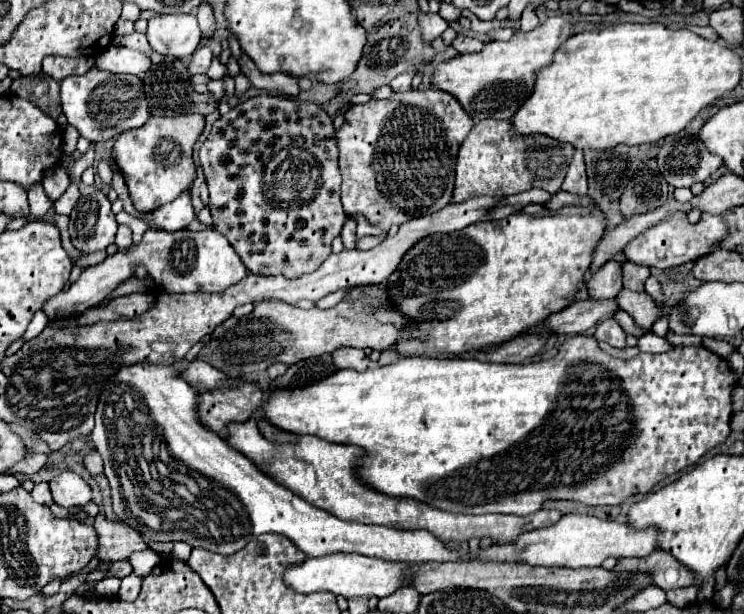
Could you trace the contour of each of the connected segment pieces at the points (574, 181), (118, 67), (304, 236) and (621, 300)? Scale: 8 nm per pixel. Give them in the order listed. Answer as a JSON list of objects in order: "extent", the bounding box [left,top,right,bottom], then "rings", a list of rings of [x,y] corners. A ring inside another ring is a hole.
[{"extent":[563,151,587,195],"rings":[[[575,151],[573,161],[569,165],[567,177],[563,181],[563,191],[575,193],[575,195],[585,195],[587,193],[587,175],[585,163],[583,163],[583,151]]]},{"extent":[95,45,151,75],"rings":[[[109,45],[97,57],[95,67],[103,69],[103,71],[111,71],[111,73],[139,75],[139,73],[145,73],[151,67],[151,59],[145,53],[141,53],[141,51],[133,51],[133,49]]]},{"extent":[199,95,347,279],"rings":[[[271,95],[251,97],[251,99],[235,105],[229,113],[221,115],[215,121],[215,125],[211,129],[211,135],[201,145],[199,159],[201,159],[201,167],[205,171],[207,185],[209,185],[209,209],[213,213],[213,225],[219,233],[223,233],[227,237],[227,241],[231,243],[231,247],[237,251],[237,255],[241,257],[241,261],[245,263],[245,267],[251,273],[283,275],[287,279],[297,279],[299,275],[315,271],[329,257],[331,243],[341,233],[341,227],[343,227],[347,215],[341,207],[341,197],[339,197],[339,193],[341,193],[341,173],[339,173],[339,165],[337,165],[337,141],[335,141],[333,121],[319,105],[299,101],[299,99],[289,99],[289,97],[271,97]]]},{"extent":[617,289,659,331],"rings":[[[621,289],[617,295],[617,303],[623,311],[627,311],[639,329],[649,331],[653,323],[659,319],[659,307],[647,293],[633,293],[627,289]]]}]

